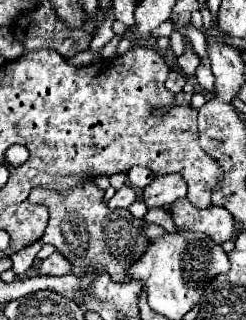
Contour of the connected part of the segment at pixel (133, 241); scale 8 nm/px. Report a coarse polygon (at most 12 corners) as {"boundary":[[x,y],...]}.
{"boundary":[[93,179],[69,191],[33,187],[49,207],[43,243],[73,273],[117,281],[149,239],[127,209],[109,209]]}

